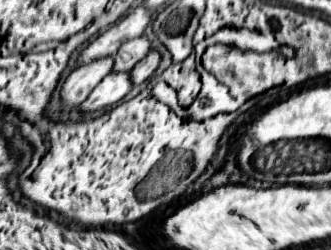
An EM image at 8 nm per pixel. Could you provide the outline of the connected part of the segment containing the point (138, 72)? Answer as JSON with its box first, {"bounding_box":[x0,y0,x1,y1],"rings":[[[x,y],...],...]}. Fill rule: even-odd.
{"bounding_box":[131,50,161,84],"rings":[[[149,50],[149,54],[143,60],[139,60],[137,66],[133,66],[133,70],[131,70],[133,84],[147,82],[153,76],[153,72],[157,70],[159,62],[161,62],[161,54],[157,50]]]}

